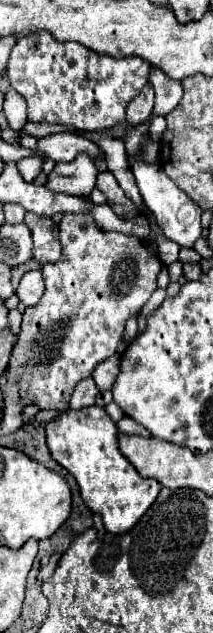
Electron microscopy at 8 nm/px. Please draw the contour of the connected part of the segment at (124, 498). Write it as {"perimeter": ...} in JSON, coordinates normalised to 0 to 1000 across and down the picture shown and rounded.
{"perimeter":[[[418,641],[390,648],[305,648],[211,670],[221,705],[268,733],[324,742],[380,774],[380,787],[427,809],[474,812],[493,837],[587,844],[728,793],[756,765],[662,755],[615,730],[549,708],[549,673],[502,657],[493,645]]]}

